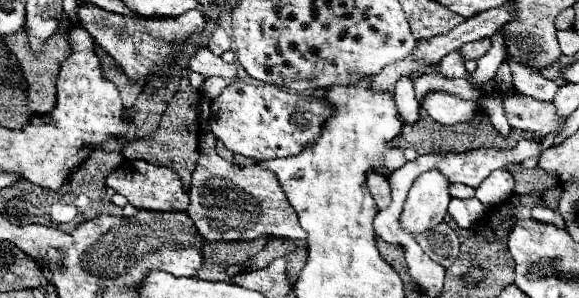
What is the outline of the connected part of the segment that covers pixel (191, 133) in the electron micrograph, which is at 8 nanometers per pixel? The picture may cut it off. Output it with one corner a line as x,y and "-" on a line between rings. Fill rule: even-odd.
186,70
180,74
180,92
174,94
170,106
166,108
166,112
162,114
160,118
160,124
158,124
158,130
150,136
144,136
144,138
138,138
136,142
130,142
130,144
124,144
120,148
120,152
128,158
128,160
146,160
150,164
156,164
156,166
168,166
172,170
178,172
180,180
182,180
182,186
184,190
188,192
190,190
190,178
192,178
192,172
196,170
196,162
200,158
200,150
198,150
198,134
200,134
200,120
198,120
198,114
194,110
194,106
202,100
202,94
198,88
190,86
188,82
188,74

